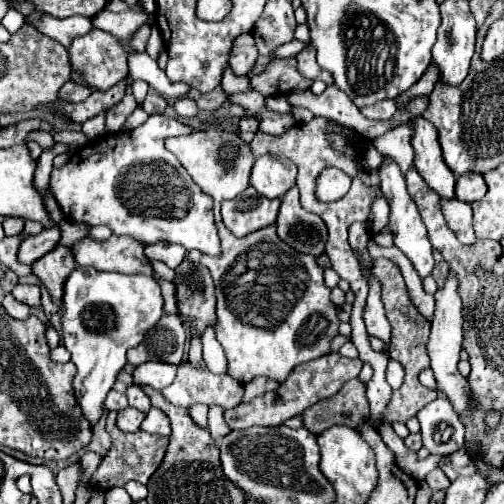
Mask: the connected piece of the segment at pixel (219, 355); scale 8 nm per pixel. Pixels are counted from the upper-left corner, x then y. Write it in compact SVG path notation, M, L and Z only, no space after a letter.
M207 327L201 337L203 359L207 368L214 374L220 375L227 371L227 359L221 345L215 339L212 327Z

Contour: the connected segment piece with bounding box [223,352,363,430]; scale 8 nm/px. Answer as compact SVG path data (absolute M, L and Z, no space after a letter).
M337 352L325 354L325 356L309 360L305 364L299 364L289 374L289 378L279 386L279 390L267 392L263 396L257 396L253 402L241 402L239 406L225 410L225 414L223 414L225 422L231 430L243 430L249 426L279 426L279 424L287 422L289 418L305 412L305 408L335 396L347 380L359 376L361 366L363 366L363 362L359 358L355 358L355 360L343 358Z

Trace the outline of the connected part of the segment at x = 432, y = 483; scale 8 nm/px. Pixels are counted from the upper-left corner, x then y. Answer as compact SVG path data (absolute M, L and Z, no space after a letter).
M435 468L433 472L429 472L427 476L425 476L425 482L429 484L429 488L431 490L447 490L449 488L449 478L439 470L439 468Z

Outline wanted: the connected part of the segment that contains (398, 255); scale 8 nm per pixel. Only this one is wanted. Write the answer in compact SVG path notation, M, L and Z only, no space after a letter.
M369 240L367 246L369 246L367 252L369 252L369 256L373 256L373 260L383 256L383 258L389 258L391 262L397 264L397 268L401 270L401 274L403 274L403 278L405 278L405 284L407 284L411 302L417 306L417 310L419 310L427 320L431 320L431 318L433 318L433 310L435 310L435 298L423 290L421 278L419 278L417 270L413 268L413 264L409 262L409 258L407 258L399 248L395 248L395 246L393 246L393 248L383 248L383 246L379 246L375 240Z

